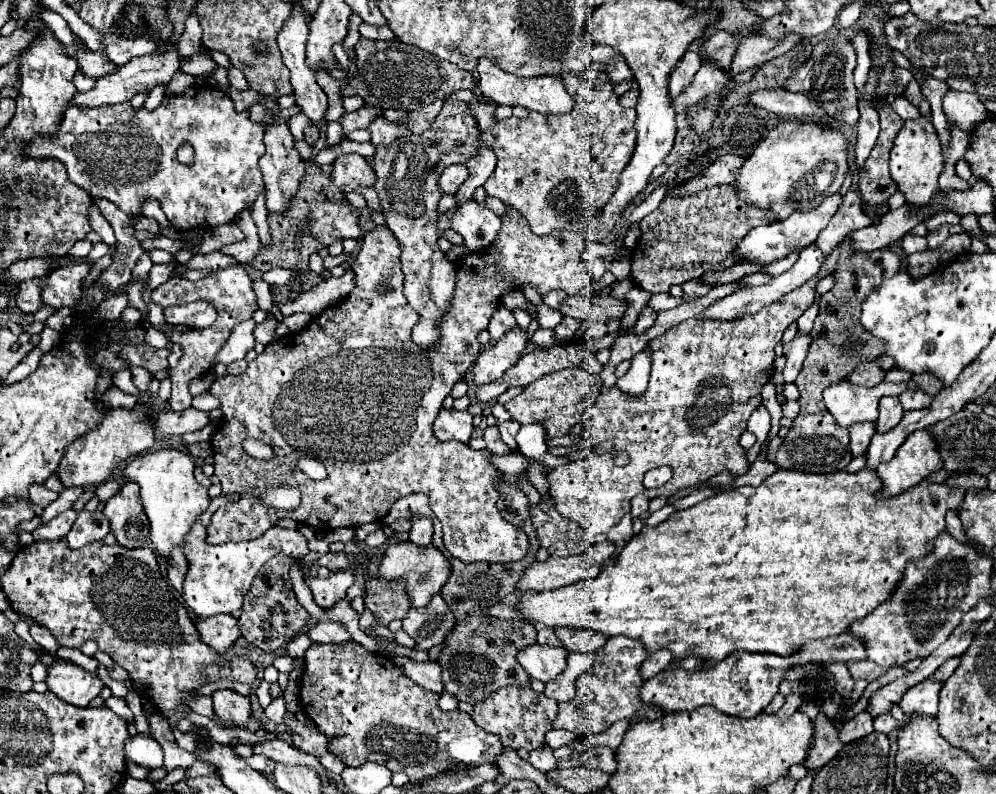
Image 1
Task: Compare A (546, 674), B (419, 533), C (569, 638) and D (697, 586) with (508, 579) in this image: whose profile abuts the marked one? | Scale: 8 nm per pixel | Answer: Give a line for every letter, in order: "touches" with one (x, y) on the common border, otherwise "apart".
A: touches (520, 663)
B: touches (431, 523)
C: apart
D: touches (529, 622)

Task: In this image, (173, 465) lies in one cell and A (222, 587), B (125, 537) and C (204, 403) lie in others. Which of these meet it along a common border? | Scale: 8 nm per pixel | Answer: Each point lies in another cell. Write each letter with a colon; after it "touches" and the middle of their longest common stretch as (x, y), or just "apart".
A: touches (194, 522)
B: touches (142, 508)
C: apart

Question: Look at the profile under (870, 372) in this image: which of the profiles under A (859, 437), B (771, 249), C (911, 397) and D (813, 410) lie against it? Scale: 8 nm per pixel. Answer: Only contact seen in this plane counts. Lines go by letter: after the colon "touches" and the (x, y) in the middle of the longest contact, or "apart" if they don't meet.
A: apart
B: apart
C: apart
D: touches (858, 366)

